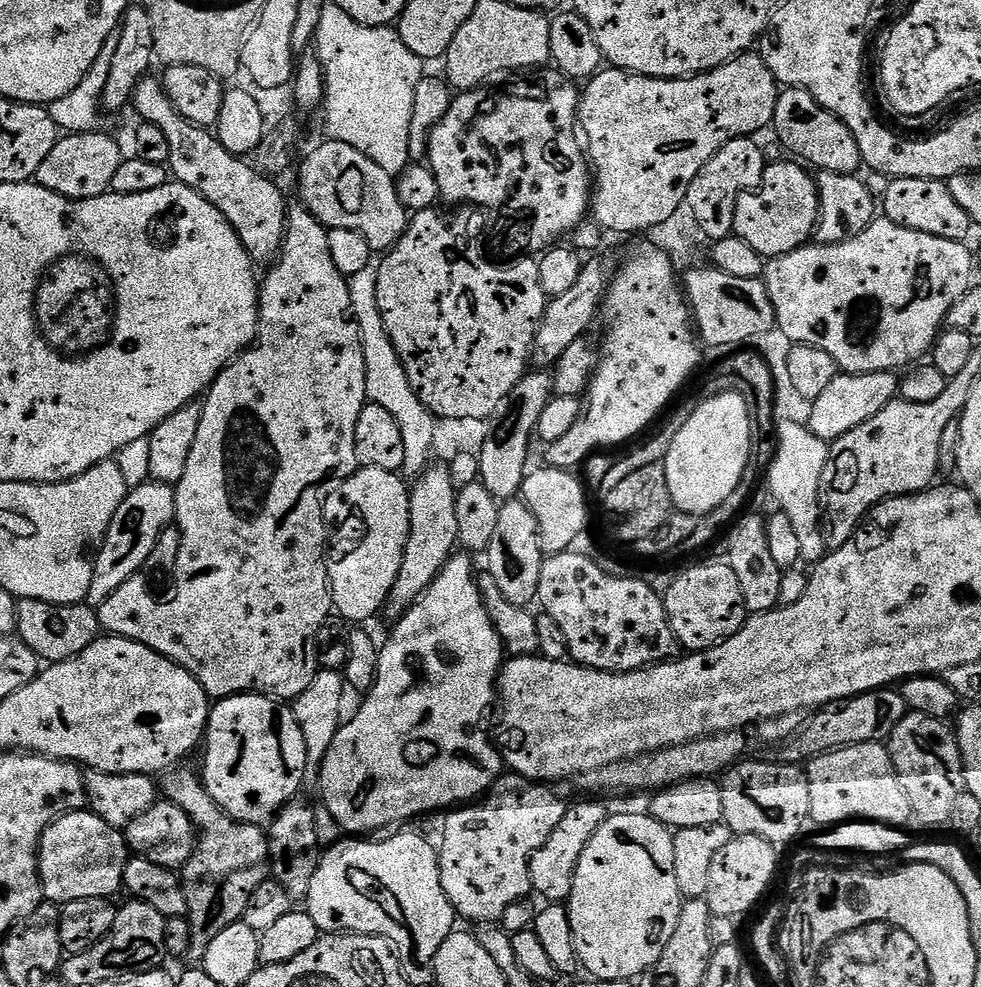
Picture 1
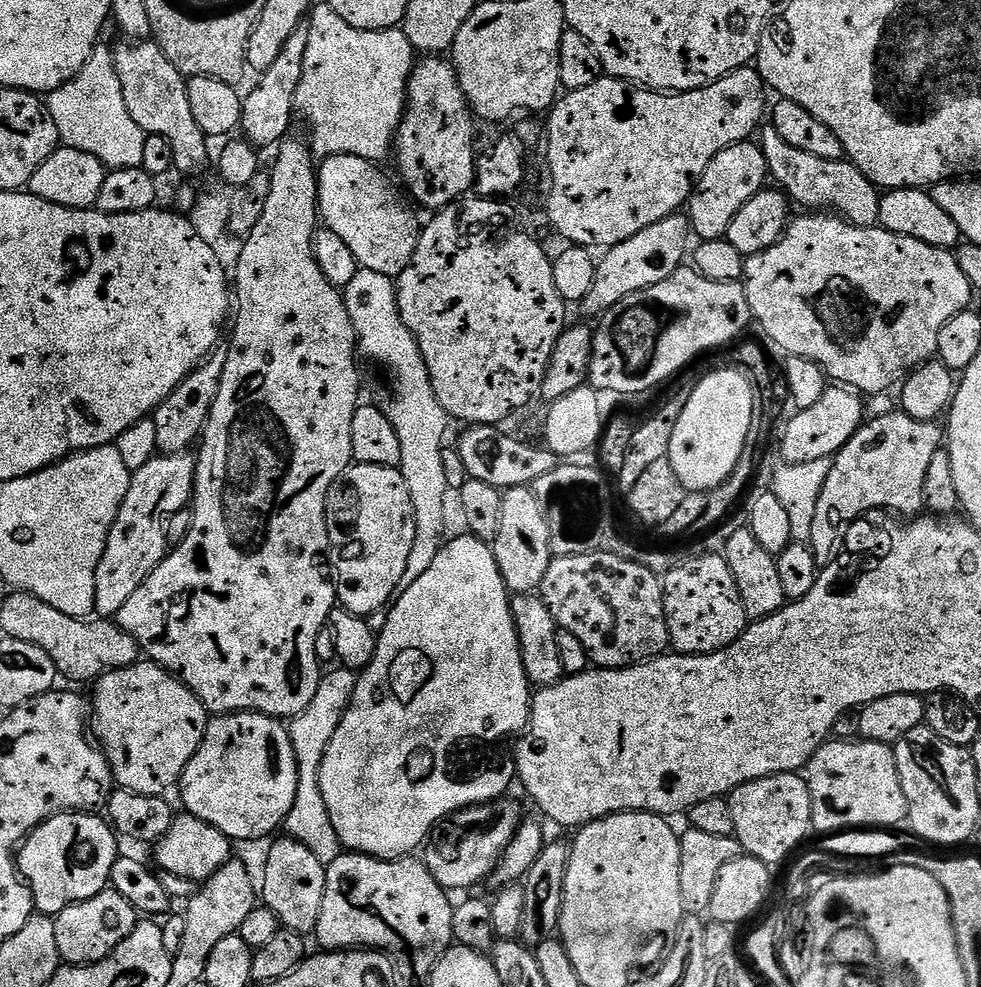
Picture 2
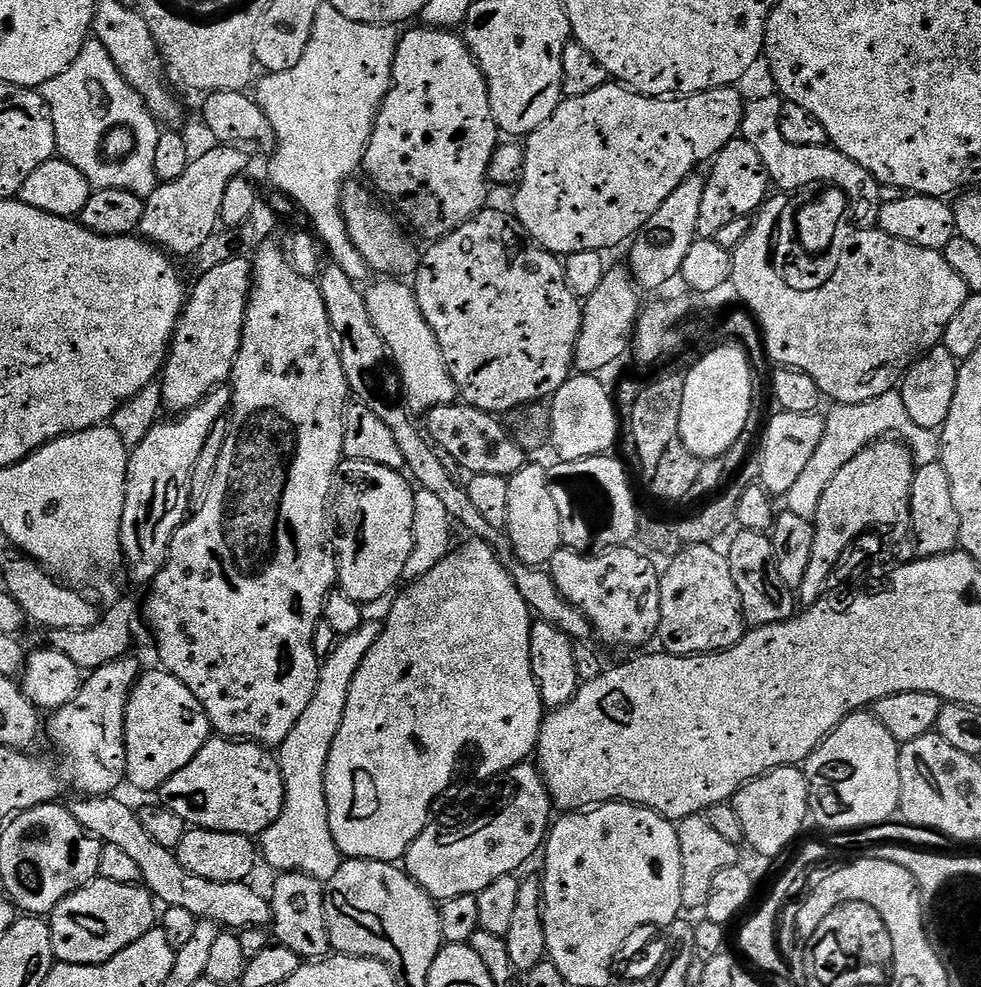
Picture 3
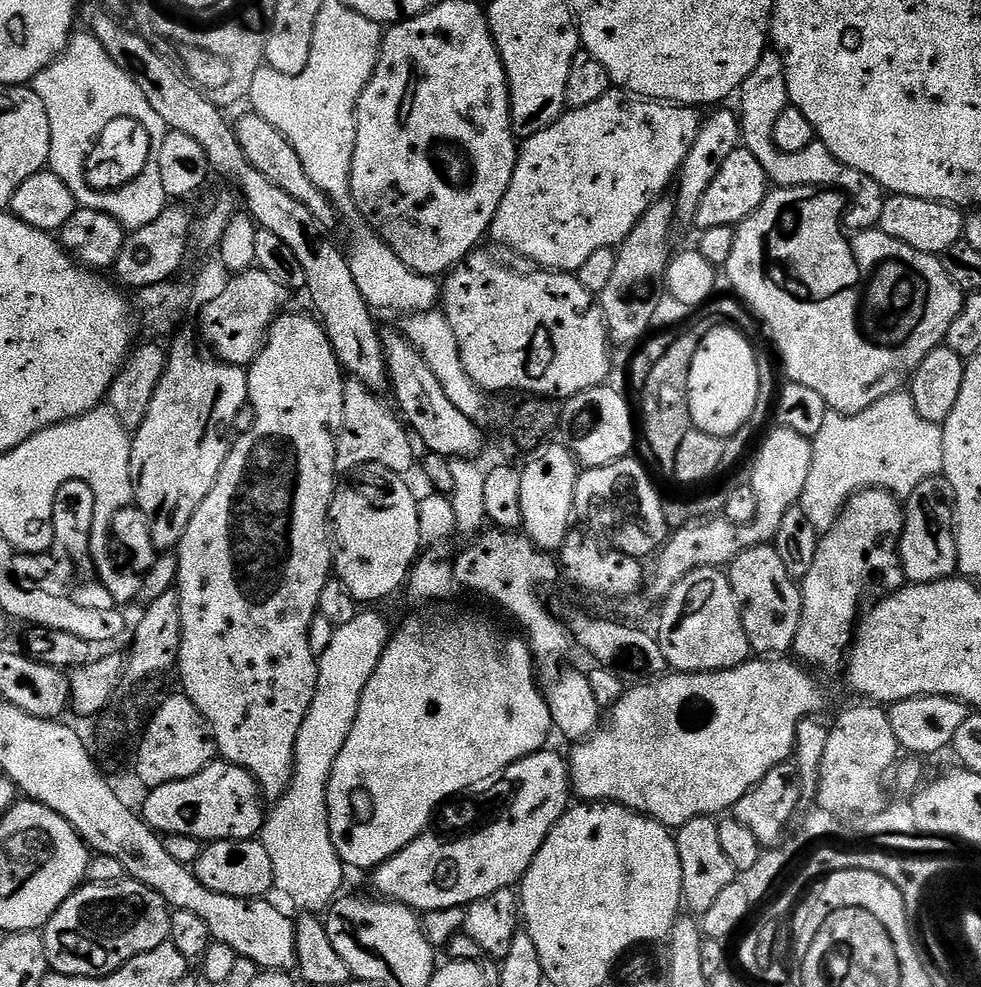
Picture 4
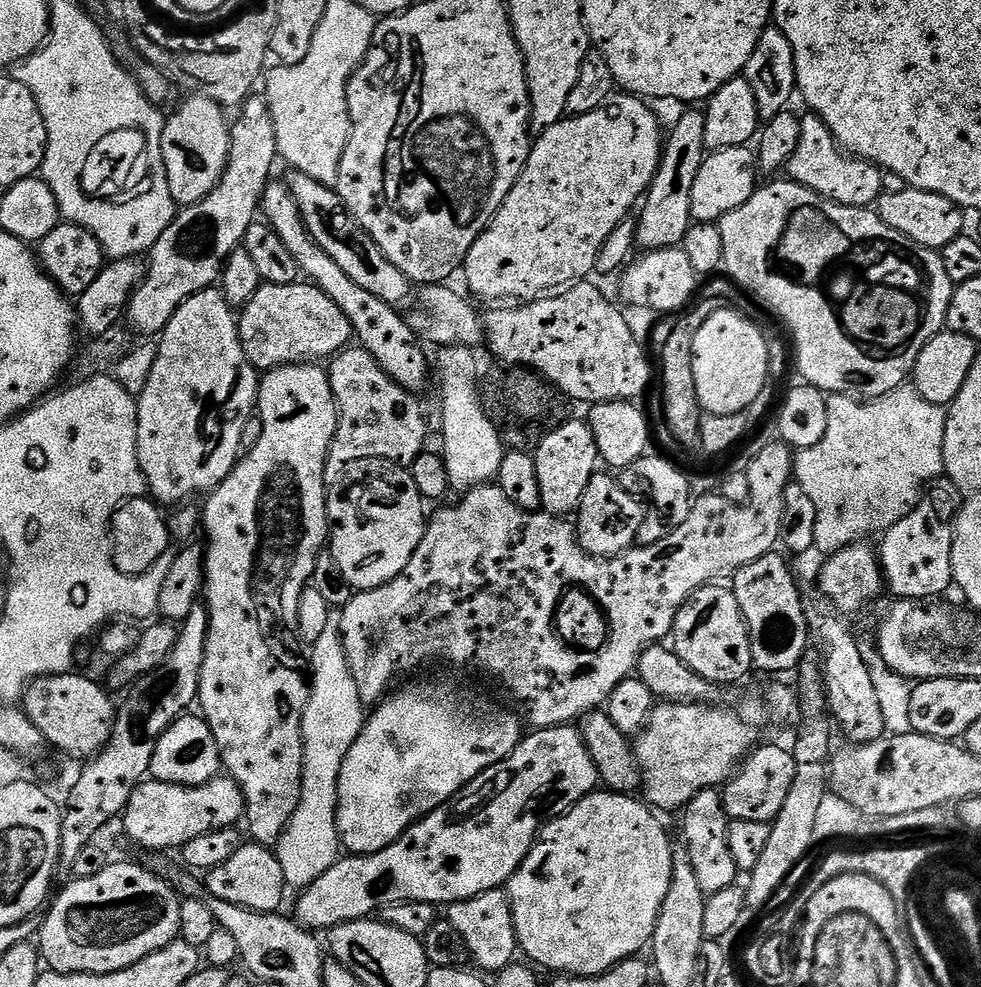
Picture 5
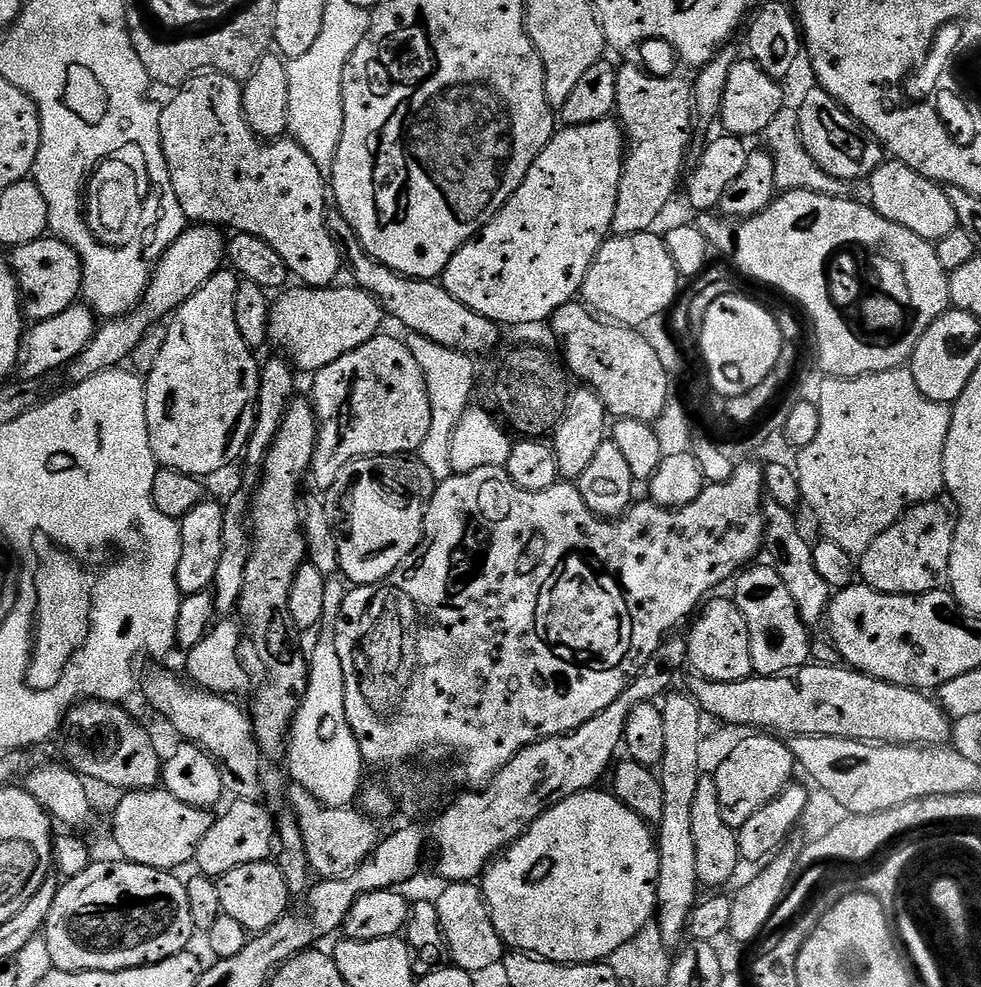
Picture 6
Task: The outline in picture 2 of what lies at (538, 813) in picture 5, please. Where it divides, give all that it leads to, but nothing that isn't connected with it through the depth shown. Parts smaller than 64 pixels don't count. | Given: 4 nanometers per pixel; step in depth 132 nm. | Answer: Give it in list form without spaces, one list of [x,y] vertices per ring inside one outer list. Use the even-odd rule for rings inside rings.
[[[501,798],[491,800],[489,804],[475,804],[469,808],[463,808],[452,812],[445,820],[439,820],[432,829],[432,835],[428,837],[422,848],[424,865],[434,874],[434,878],[446,890],[452,888],[472,888],[479,880],[486,880],[496,870],[496,863],[500,861],[500,855],[510,846],[514,834],[520,829],[522,813],[520,804],[516,800]]]

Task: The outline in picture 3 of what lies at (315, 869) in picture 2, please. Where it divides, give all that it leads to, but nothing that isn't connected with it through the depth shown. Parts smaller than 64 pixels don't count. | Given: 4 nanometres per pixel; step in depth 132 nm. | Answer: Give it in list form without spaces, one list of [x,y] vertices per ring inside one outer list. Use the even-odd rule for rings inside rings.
[[[281,872],[272,884],[271,931],[276,931],[275,943],[294,950],[301,961],[311,962],[327,957],[330,952],[326,930],[326,906],[324,905],[325,885],[301,872]]]

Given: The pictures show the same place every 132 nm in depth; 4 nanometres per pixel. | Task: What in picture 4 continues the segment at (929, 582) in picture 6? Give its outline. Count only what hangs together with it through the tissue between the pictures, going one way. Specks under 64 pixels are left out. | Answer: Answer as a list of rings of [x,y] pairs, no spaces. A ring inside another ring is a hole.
[[[943,475],[926,478],[926,482],[918,482],[918,486],[906,498],[903,505],[904,529],[900,535],[900,563],[904,566],[904,579],[911,582],[916,576],[932,576],[936,580],[947,580],[958,572],[956,563],[956,529],[954,527],[953,485]]]

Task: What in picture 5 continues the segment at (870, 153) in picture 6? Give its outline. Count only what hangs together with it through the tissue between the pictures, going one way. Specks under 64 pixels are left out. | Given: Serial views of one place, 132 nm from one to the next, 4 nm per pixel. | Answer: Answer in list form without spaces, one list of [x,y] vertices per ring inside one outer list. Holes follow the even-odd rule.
[[[805,115],[800,125],[802,138],[798,142],[798,150],[794,150],[788,163],[787,179],[814,190],[820,196],[838,202],[842,206],[866,208],[875,205],[886,188],[885,173],[869,160],[861,160],[859,156],[845,152],[820,116]]]

